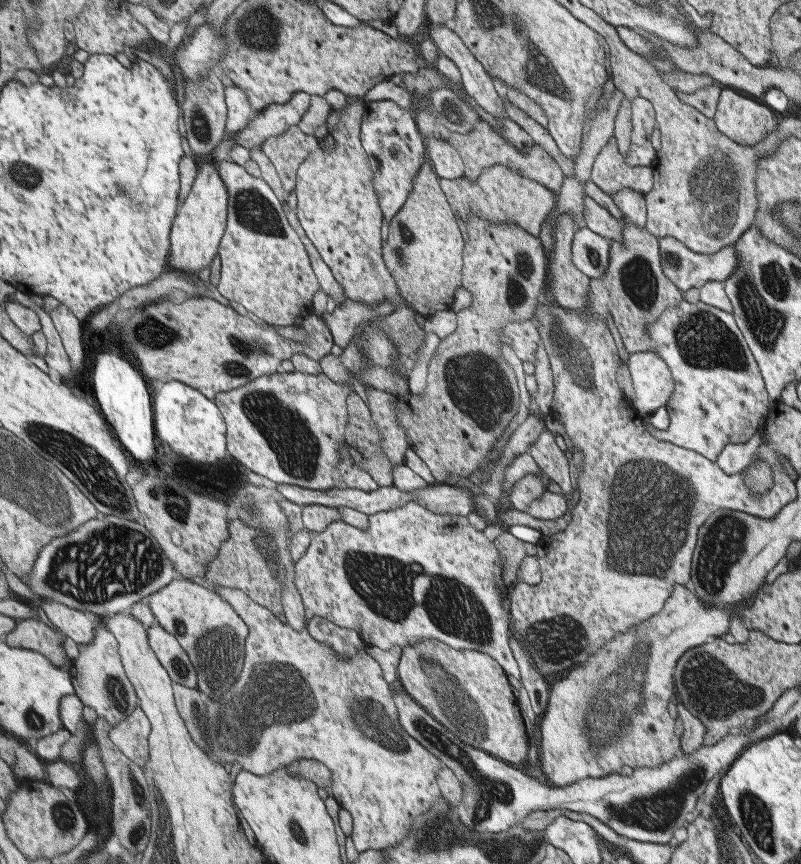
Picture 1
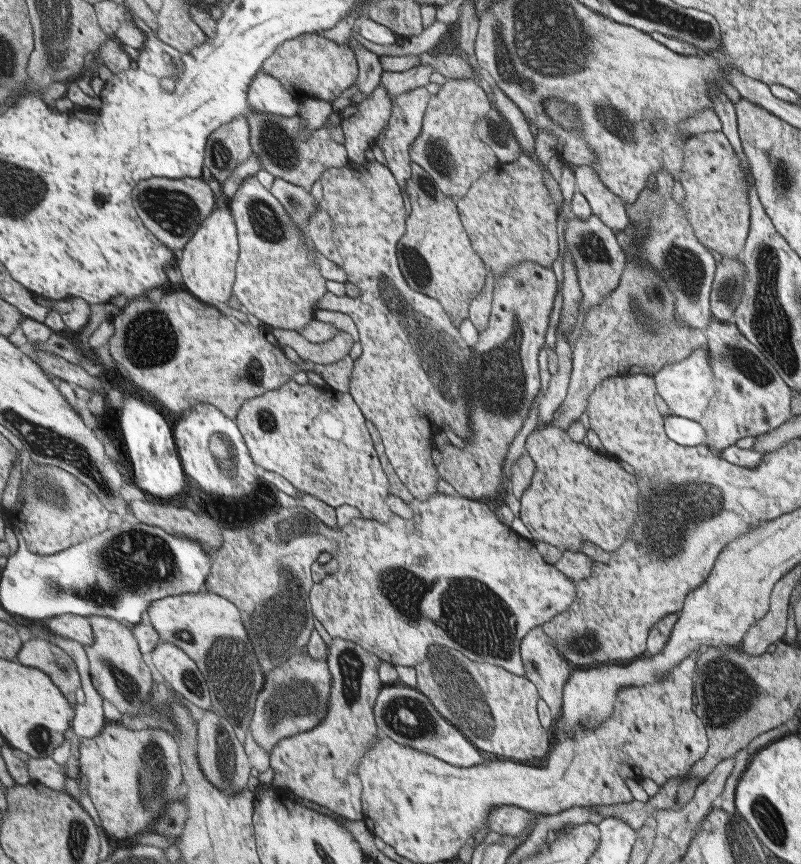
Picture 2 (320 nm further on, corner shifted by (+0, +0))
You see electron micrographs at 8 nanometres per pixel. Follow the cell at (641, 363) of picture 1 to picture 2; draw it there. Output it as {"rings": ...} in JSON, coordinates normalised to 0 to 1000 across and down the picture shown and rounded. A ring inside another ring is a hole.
{"rings":[[[880,400],[869,404],[850,419],[828,422],[813,435],[819,441],[820,454],[829,459],[830,468],[838,475],[838,480],[873,487],[880,473],[889,463],[894,453],[894,440],[884,418],[884,407]]]}

